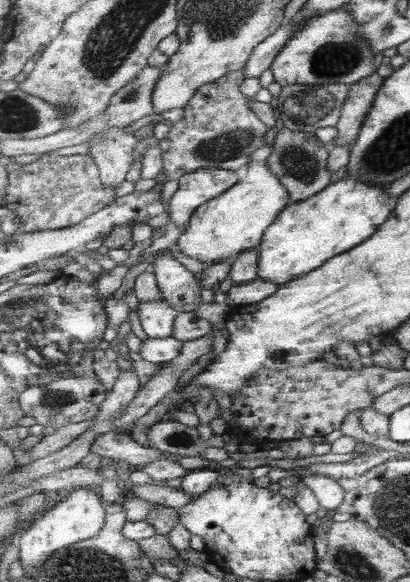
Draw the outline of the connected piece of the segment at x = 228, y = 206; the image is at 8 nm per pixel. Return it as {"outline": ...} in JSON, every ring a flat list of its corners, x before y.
{"outline":[[266,159,251,162,249,174,243,182,239,182,235,188,230,188,217,198,208,200,202,204,191,217,185,232,177,235,177,245,183,255,187,255,200,261,204,266,213,266,221,262,221,258,229,258,235,254,243,253,247,249,259,247,266,230,278,219,278,216,292,203,289,191,283,186,280,178,269,168]]}

